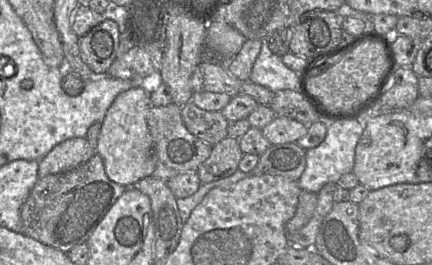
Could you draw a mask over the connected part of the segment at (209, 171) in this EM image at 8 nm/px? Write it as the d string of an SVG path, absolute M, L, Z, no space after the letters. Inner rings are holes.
M225 137L212 146L209 157L199 165L197 173L201 183L209 183L232 175L238 169L242 156L239 139Z

